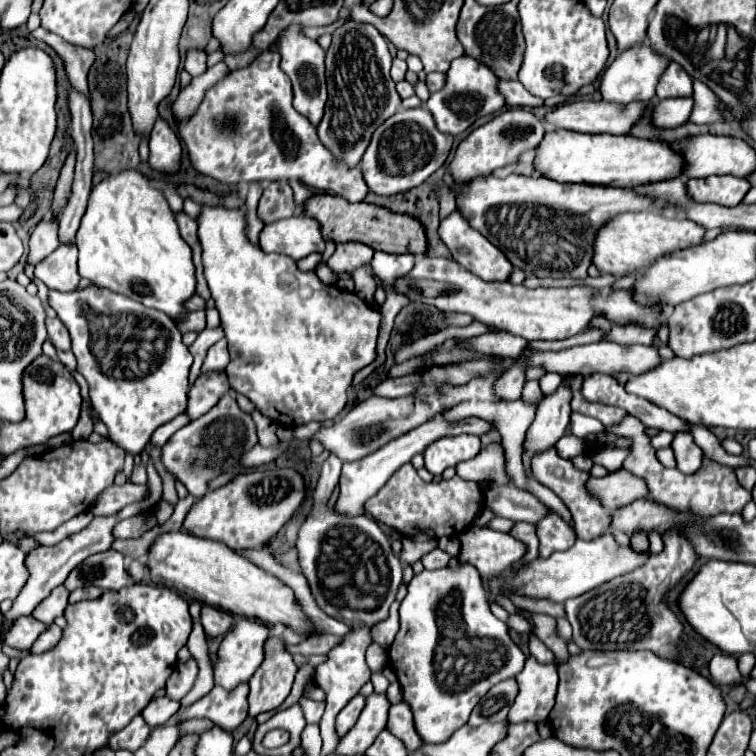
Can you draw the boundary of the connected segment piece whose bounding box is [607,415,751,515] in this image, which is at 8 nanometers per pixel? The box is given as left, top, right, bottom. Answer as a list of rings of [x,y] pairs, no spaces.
[[[625,415],[615,427],[609,427],[607,431],[615,433],[615,435],[629,435],[631,437],[633,449],[627,455],[623,469],[641,477],[647,483],[651,497],[657,499],[659,503],[665,503],[665,505],[669,505],[673,509],[681,509],[681,511],[691,509],[697,515],[717,515],[721,511],[725,511],[725,513],[743,511],[747,501],[751,501],[751,493],[739,485],[735,471],[731,467],[719,465],[707,457],[703,459],[701,469],[693,475],[683,475],[677,469],[661,467],[661,463],[655,457],[655,449],[651,447],[651,437],[645,433],[645,425],[633,415]]]

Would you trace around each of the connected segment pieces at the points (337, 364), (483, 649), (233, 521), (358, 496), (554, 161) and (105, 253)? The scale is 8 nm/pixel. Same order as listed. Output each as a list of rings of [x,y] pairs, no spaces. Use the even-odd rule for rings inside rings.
[[[203,207],[197,223],[203,247],[205,279],[229,341],[231,363],[227,365],[227,371],[233,389],[249,397],[265,417],[281,425],[295,427],[309,421],[337,417],[347,403],[347,389],[353,375],[371,365],[377,357],[377,339],[383,317],[381,311],[357,299],[355,293],[343,293],[333,285],[321,283],[315,271],[299,271],[293,259],[285,255],[265,255],[261,249],[251,245],[245,235],[243,211]]]
[[[455,557],[455,567],[423,571],[409,583],[409,593],[401,601],[401,629],[389,647],[389,665],[403,687],[403,701],[413,709],[417,733],[425,743],[443,743],[447,735],[463,727],[479,699],[499,681],[515,677],[525,663],[525,653],[509,637],[509,629],[491,613],[491,599],[479,571],[471,563]]]
[[[257,469],[241,473],[227,485],[207,491],[185,515],[183,529],[195,537],[221,541],[235,551],[257,549],[265,545],[293,517],[305,501],[303,477],[293,469]]]
[[[435,417],[411,431],[407,431],[405,435],[399,435],[395,439],[391,439],[389,443],[385,443],[383,447],[379,447],[375,453],[371,455],[365,455],[357,461],[351,461],[351,463],[345,463],[343,465],[343,473],[341,473],[341,481],[339,481],[339,487],[341,487],[341,493],[339,493],[339,499],[337,499],[337,505],[335,509],[345,513],[345,515],[363,515],[363,503],[373,497],[387,481],[389,477],[405,463],[411,461],[411,457],[415,453],[423,453],[433,441],[441,439],[441,437],[451,437],[451,435],[461,435],[461,433],[471,433],[471,435],[483,435],[483,433],[489,433],[493,431],[495,425],[491,421],[485,421],[485,419],[479,419],[479,417],[469,417],[465,421],[459,421],[459,423],[447,423],[443,417]]]
[[[547,131],[543,141],[535,147],[535,171],[547,179],[559,183],[589,183],[589,185],[611,185],[611,187],[635,187],[661,179],[669,179],[677,175],[677,167],[681,167],[681,159],[669,151],[665,141],[647,141],[637,139],[633,135],[585,135],[577,131]]]
[[[137,171],[115,173],[93,187],[87,211],[77,231],[77,249],[79,249],[79,275],[89,279],[91,283],[121,293],[133,301],[143,303],[145,307],[159,309],[175,321],[187,313],[185,301],[189,301],[195,295],[197,285],[195,267],[191,261],[191,249],[179,235],[175,215],[169,209],[165,195],[159,189],[153,189],[149,179],[143,177],[141,173]]]

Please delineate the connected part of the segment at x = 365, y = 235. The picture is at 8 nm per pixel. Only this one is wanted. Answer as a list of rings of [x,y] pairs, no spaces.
[[[319,193],[305,205],[305,215],[315,217],[321,223],[321,233],[325,239],[333,239],[335,243],[345,241],[359,241],[369,245],[371,249],[385,251],[385,253],[413,253],[423,255],[427,253],[427,235],[421,221],[405,213],[393,213],[381,205],[373,203],[349,203],[337,195]]]

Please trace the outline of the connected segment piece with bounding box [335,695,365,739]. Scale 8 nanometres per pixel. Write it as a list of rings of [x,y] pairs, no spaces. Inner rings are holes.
[[[355,695],[355,697],[341,709],[341,713],[337,715],[337,723],[335,723],[335,731],[337,731],[339,739],[357,723],[359,713],[363,711],[363,707],[365,707],[365,697],[363,697],[363,695]]]

